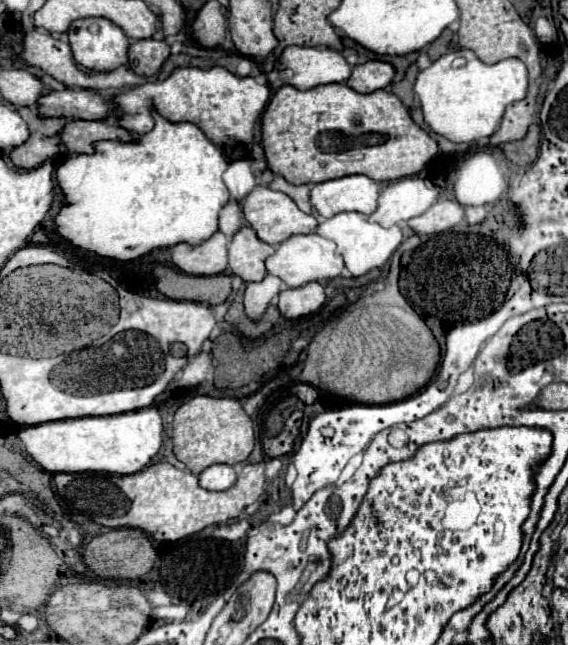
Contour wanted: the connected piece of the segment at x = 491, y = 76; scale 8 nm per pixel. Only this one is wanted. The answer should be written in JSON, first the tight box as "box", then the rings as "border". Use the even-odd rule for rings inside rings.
{"box":[413,48,527,142],"border":[[[461,48],[439,56],[429,68],[421,70],[413,90],[419,96],[423,118],[435,134],[445,136],[451,142],[479,142],[497,130],[503,112],[511,102],[525,98],[527,68],[519,58],[485,64],[471,50]],[[455,56],[465,56],[465,65],[454,67]]]}

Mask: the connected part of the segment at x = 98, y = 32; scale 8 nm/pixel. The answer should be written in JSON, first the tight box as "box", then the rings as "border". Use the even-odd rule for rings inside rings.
{"box":[69,18,129,72],"border":[[[83,18],[69,30],[75,60],[91,70],[109,72],[127,64],[129,38],[111,20]]]}

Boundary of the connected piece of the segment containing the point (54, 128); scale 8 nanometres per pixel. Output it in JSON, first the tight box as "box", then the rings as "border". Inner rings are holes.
{"box":[9,106,65,170],"border":[[[19,106],[17,112],[27,122],[31,136],[27,142],[13,148],[9,158],[17,168],[31,170],[59,154],[61,144],[57,140],[57,132],[61,132],[61,128],[65,126],[65,120],[63,118],[39,118],[37,110],[31,106]]]}

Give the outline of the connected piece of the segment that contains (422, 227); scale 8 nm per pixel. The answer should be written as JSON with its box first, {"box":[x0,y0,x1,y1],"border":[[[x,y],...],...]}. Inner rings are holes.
{"box":[409,202,465,234],"border":[[[437,202],[433,204],[425,214],[411,218],[409,226],[417,232],[417,234],[437,234],[437,232],[445,232],[453,226],[457,226],[463,220],[465,212],[463,206],[459,202]]]}

